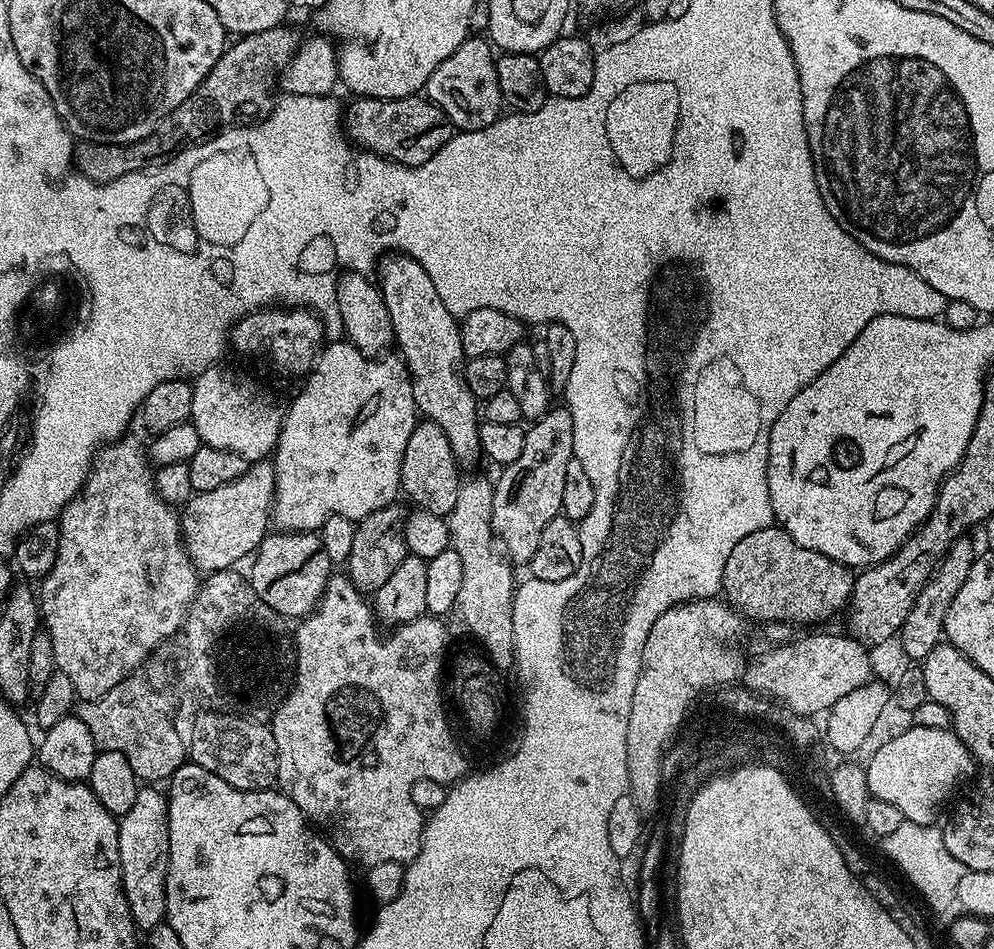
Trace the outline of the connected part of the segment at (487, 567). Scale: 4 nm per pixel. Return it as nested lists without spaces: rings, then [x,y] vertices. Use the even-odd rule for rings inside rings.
[[[465,479],[458,501],[447,517],[450,546],[462,559],[462,583],[446,617],[449,633],[462,640],[484,640],[488,660],[497,670],[515,667],[516,647],[513,638],[513,598],[516,581],[511,561],[500,549],[492,528],[494,486],[484,480]]]

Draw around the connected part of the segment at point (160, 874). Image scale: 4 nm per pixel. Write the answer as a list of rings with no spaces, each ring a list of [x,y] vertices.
[[[156,786],[141,787],[134,806],[119,817],[118,854],[124,897],[137,929],[149,930],[166,920],[166,874],[168,873],[168,798]]]

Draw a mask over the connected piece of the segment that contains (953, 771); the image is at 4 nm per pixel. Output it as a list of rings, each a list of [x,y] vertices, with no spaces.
[[[908,728],[905,732],[890,737],[868,762],[866,761],[869,797],[890,802],[897,810],[902,810],[905,821],[909,824],[931,825],[935,821],[932,819],[939,814],[940,807],[949,803],[948,795],[960,783],[963,785],[969,779],[968,771],[974,768],[972,752],[966,750],[966,746],[956,737],[955,732],[944,728]]]

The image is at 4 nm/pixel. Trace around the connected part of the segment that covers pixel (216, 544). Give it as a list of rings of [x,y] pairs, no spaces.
[[[268,462],[249,463],[248,472],[242,474],[242,478],[234,478],[234,482],[226,482],[226,486],[218,486],[215,490],[195,493],[179,513],[184,549],[188,551],[192,565],[201,573],[211,574],[235,569],[239,560],[247,561],[259,548],[264,537],[269,535],[272,500],[275,497],[276,469]]]

